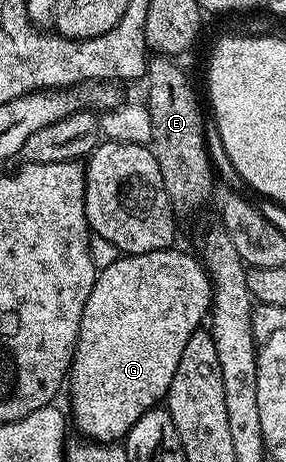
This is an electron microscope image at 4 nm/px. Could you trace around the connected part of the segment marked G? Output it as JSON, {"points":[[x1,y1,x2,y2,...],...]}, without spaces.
{"points":[[166,249,164,251,152,251,142,255,122,254,107,269,98,271,97,280,91,289,91,297,87,297,87,305,83,305,83,321,79,325,77,334,77,347,73,351,73,363,69,367,67,376,67,395,69,391,69,403,73,406,71,419,77,422,77,427,82,436,99,443,115,443,124,440,129,434,131,425,143,417,143,413,154,410,157,403,166,398,171,385,171,377,175,377,175,369,179,369,179,357,183,357,183,345,191,341,193,332,202,326,203,320,210,314,213,306,213,285,209,282,209,272,205,270,200,258,196,254,188,255,178,249]]}

